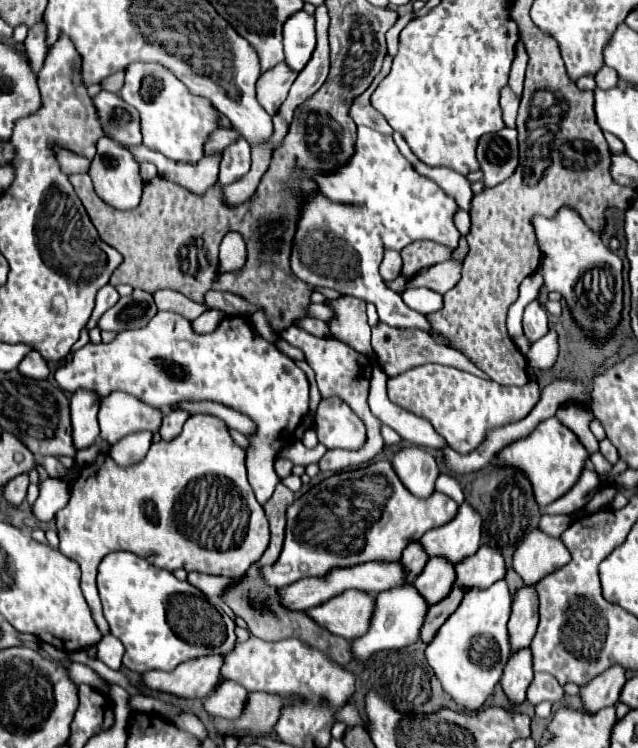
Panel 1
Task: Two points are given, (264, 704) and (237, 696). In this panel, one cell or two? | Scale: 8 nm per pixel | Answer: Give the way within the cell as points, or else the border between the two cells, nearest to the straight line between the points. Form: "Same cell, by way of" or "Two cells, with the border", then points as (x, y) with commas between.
Two cells, with the border (215, 718), (224, 718), (229, 720), (240, 719), (240, 717), (242, 717), (243, 715), (244, 709), (246, 708), (246, 703), (248, 702), (251, 692)

